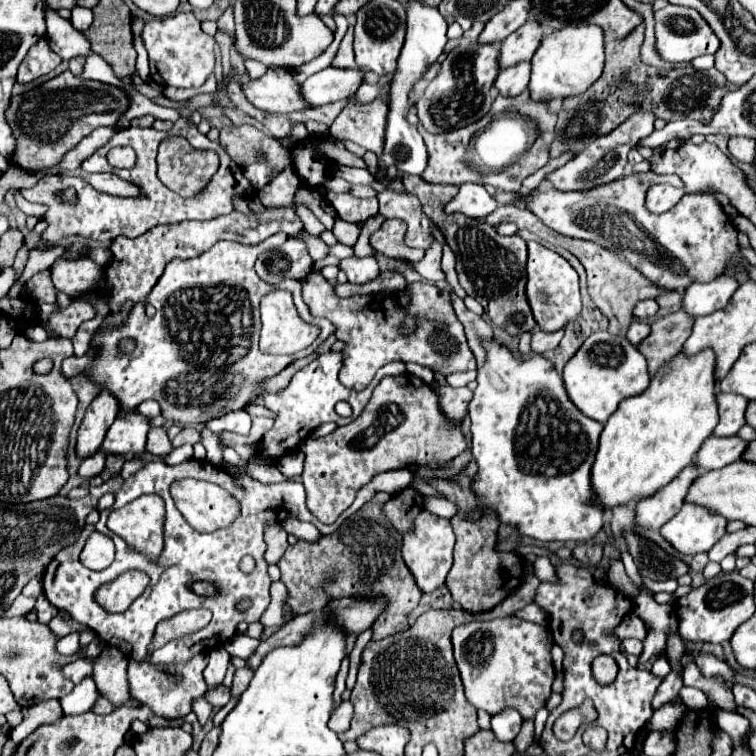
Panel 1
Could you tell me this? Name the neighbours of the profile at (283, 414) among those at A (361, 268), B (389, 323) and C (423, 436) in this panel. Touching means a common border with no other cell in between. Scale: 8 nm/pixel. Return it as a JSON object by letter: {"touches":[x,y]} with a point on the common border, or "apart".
{"A":"apart","B":{"touches":[370,381]},"C":{"touches":[370,396]}}

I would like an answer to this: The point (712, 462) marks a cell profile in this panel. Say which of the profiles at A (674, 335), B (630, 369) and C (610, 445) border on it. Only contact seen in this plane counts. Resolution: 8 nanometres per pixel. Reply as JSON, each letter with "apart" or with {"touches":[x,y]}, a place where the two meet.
{"A":"apart","B":"apart","C":{"touches":[698,450]}}

